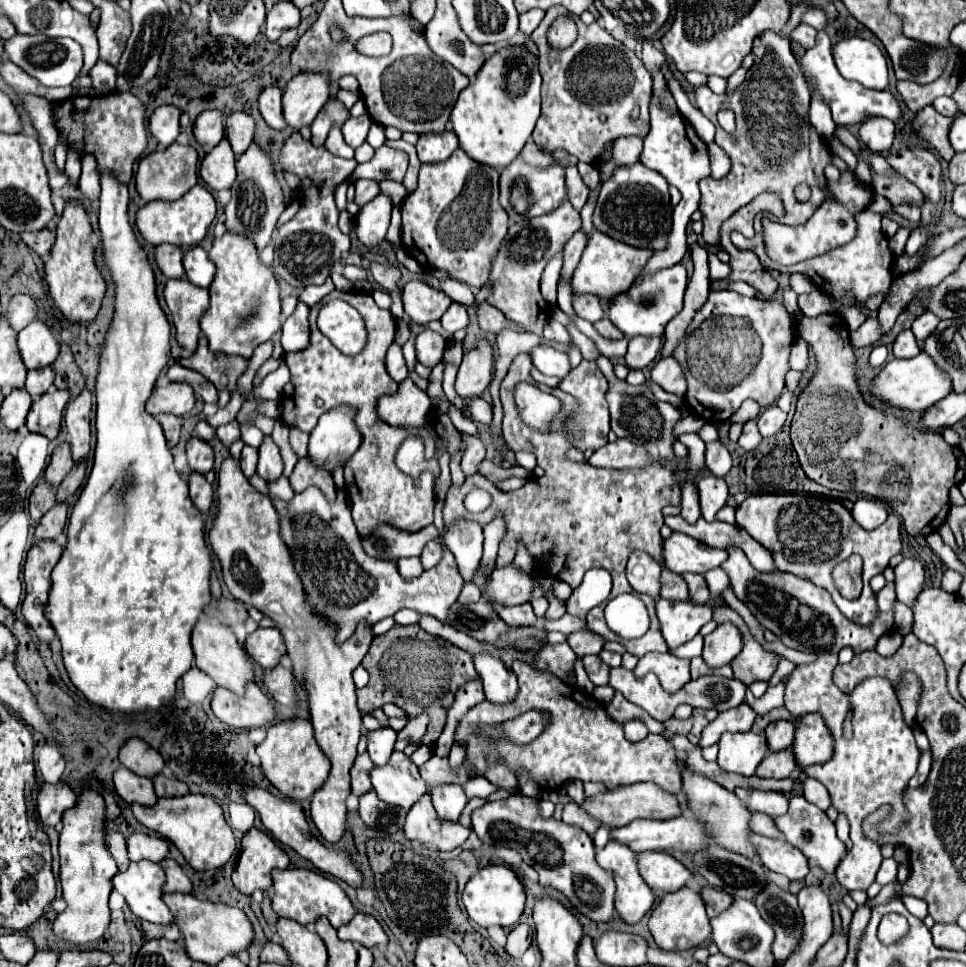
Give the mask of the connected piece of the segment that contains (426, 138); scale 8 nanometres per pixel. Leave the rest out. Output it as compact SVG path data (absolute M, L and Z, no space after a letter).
M443 131L439 135L427 133L427 135L419 135L417 155L421 163L439 163L445 161L457 147L459 141L453 131Z

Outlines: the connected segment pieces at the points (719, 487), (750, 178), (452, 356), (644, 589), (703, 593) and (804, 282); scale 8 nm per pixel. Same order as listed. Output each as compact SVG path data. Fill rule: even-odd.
M701 475L697 481L699 491L699 503L701 503L701 515L707 521L715 521L717 511L727 501L727 483L721 477L715 475Z
M765 31L753 43L755 63L747 71L747 79L727 95L711 95L707 85L695 85L695 105L697 109L717 125L715 113L719 109L731 109L735 113L737 129L735 133L725 133L717 125L715 143L727 151L733 161L731 171L723 179L705 177L699 183L703 213L703 239L707 245L719 243L719 227L731 217L739 207L747 205L761 193L779 195L785 207L783 219L769 218L787 225L803 225L815 213L815 209L825 201L825 177L817 171L811 161L811 151L829 151L825 141L819 137L817 129L809 123L809 101L811 91L805 81L805 75L799 67L799 61L793 57L789 39L779 37L773 31ZM807 183L811 187L811 199L801 203L795 199L795 187Z
M449 341L447 349L445 349L445 359L443 361L449 361L449 363L461 363L461 357L463 357L463 347L461 347L461 341Z
M635 551L627 563L627 579L637 593L647 593L649 597L657 597L661 591L661 565L653 561L647 553Z
M687 573L683 575L683 579L689 585L689 597L695 603L707 603L709 601L709 589L707 583L703 579L703 575L695 575L695 573Z
M793 273L791 275L791 287L793 291L797 291L799 295L801 293L811 293L815 289L815 285L811 283L811 279L807 279L807 275L801 275L801 273Z

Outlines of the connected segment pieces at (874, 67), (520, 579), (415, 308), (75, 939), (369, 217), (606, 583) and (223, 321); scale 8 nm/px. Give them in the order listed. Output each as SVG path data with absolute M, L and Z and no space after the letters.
M851 37L833 47L833 59L845 79L859 81L867 89L887 89L889 75L881 49L867 39Z
M513 565L495 569L487 581L487 595L491 603L499 605L521 605L527 603L533 583L527 575L519 573Z
M409 281L403 287L403 307L413 323L427 325L433 319L441 319L449 305L451 299L425 281Z
M83 791L79 803L73 809L65 811L63 815L63 831L59 839L59 857L61 857L59 879L67 907L55 917L53 935L71 945L87 945L101 939L111 921L107 901L113 889L111 877L117 873L117 865L105 847L103 811L105 811L103 797L95 791Z
M379 193L373 201L363 205L355 217L355 233L365 247L377 247L387 233L389 219L391 219L391 197Z
M592 568L584 576L582 584L566 601L567 613L582 620L586 620L589 610L608 599L612 588L611 574L605 569Z
M225 233L223 237L215 239L209 257L217 265L217 273L209 287L211 305L201 319L201 331L209 339L209 349L213 353L241 355L243 359L251 359L253 349L281 329L281 299L273 271L261 265L251 239L233 233Z

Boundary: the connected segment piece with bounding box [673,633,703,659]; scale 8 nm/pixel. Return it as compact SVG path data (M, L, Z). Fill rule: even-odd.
M699 633L699 635L695 635L691 641L687 641L685 645L677 647L673 653L675 653L677 657L693 659L693 657L699 657L699 655L701 655L701 651L703 651L703 635Z

